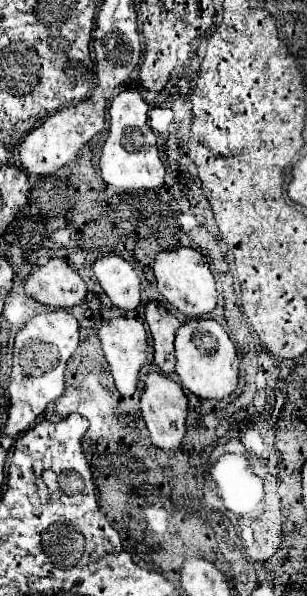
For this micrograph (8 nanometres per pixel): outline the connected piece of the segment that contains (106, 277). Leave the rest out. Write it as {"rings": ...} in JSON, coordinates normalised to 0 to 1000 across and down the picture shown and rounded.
{"rings":[[[349,428],[309,435],[296,441],[296,455],[316,465],[322,478],[368,505],[368,512],[394,515],[401,522],[440,522],[459,512],[459,485],[453,465],[440,461],[433,448],[394,435],[388,428]]]}

